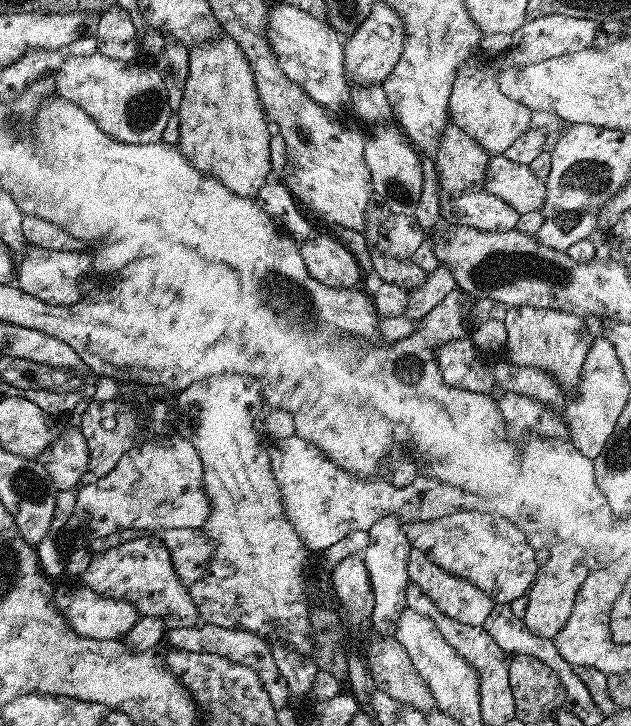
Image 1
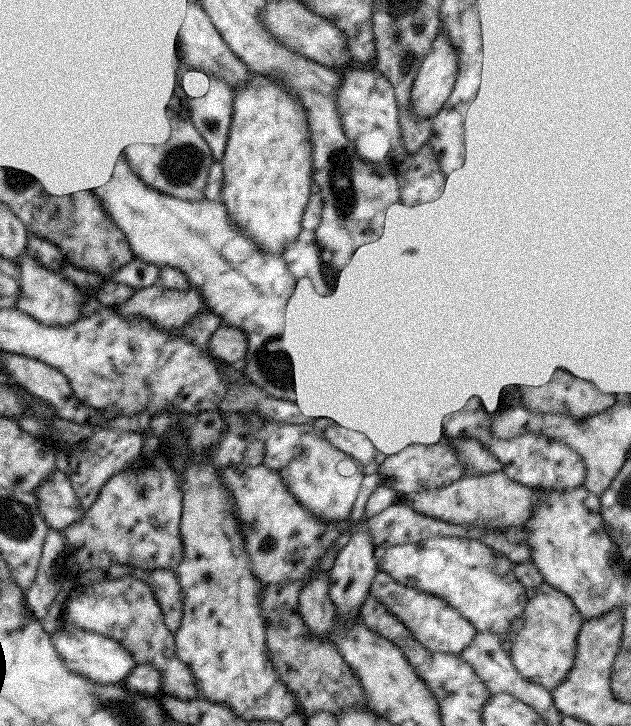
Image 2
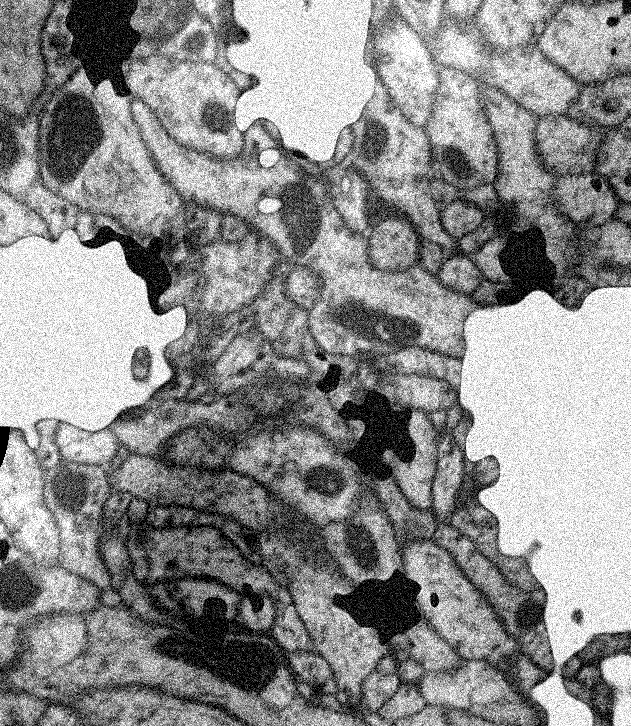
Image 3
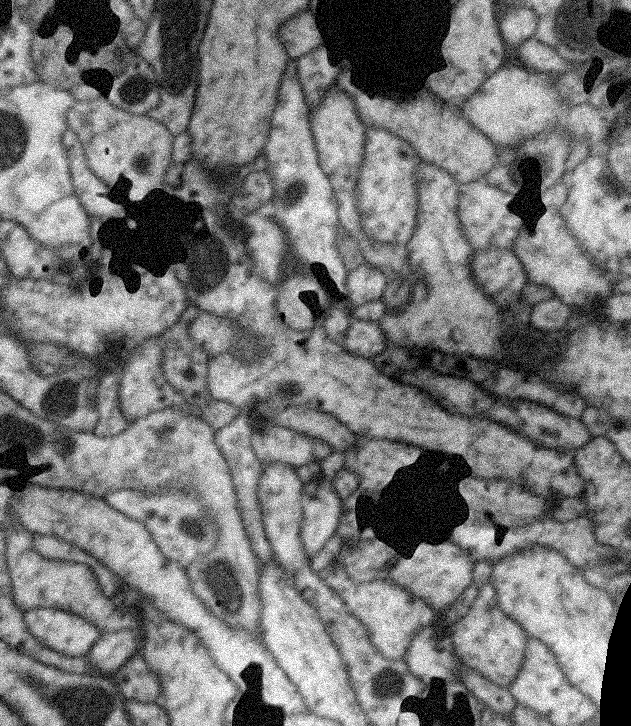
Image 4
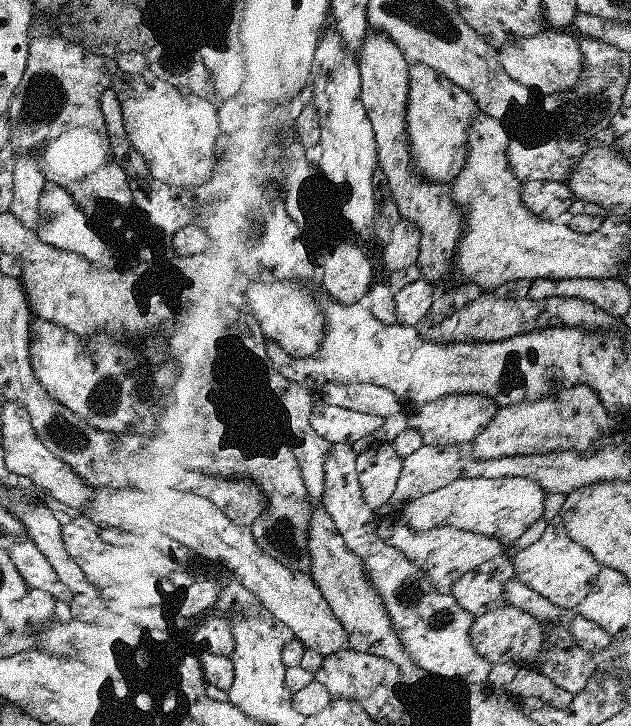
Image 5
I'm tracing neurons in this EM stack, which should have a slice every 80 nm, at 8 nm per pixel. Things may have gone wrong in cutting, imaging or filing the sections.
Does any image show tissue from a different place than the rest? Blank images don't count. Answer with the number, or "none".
none

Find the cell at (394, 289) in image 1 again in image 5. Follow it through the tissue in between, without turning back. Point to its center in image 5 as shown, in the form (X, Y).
(413, 304)

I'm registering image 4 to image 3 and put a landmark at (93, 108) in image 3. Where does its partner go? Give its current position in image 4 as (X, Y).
(24, 132)

